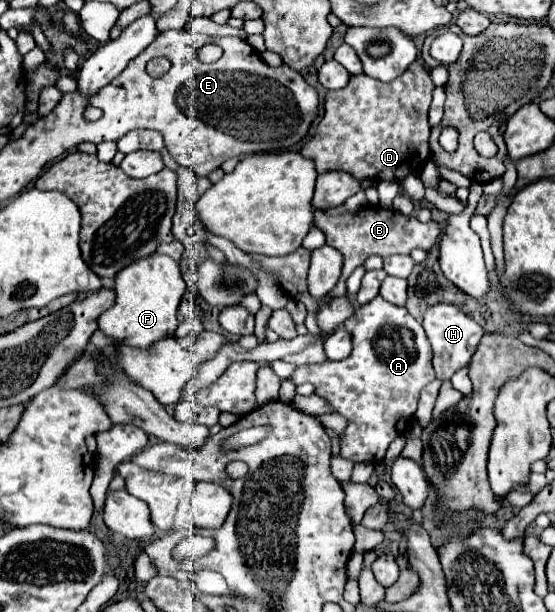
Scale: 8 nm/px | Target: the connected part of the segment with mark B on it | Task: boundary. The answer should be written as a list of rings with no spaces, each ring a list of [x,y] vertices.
[[[367,206],[357,210],[355,214],[345,214],[339,218],[327,218],[321,210],[315,210],[315,224],[325,232],[327,244],[333,246],[343,254],[343,274],[333,288],[329,296],[345,296],[347,286],[345,280],[351,276],[351,272],[361,266],[369,256],[389,256],[389,254],[411,254],[411,250],[421,248],[421,250],[431,250],[439,236],[441,236],[441,226],[435,220],[421,222],[417,218],[407,218],[399,214],[397,210],[391,208],[381,208],[381,206]]]

